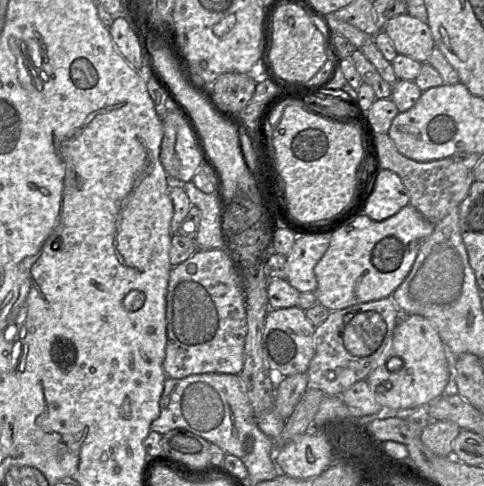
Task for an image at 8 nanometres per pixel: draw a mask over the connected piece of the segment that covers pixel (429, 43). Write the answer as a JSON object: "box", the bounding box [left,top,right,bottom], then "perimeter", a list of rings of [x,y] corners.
{"box":[384,13,435,63],"perimeter":[[[408,13],[391,18],[384,26],[398,54],[408,56],[420,63],[428,62],[435,48],[430,27]]]}

